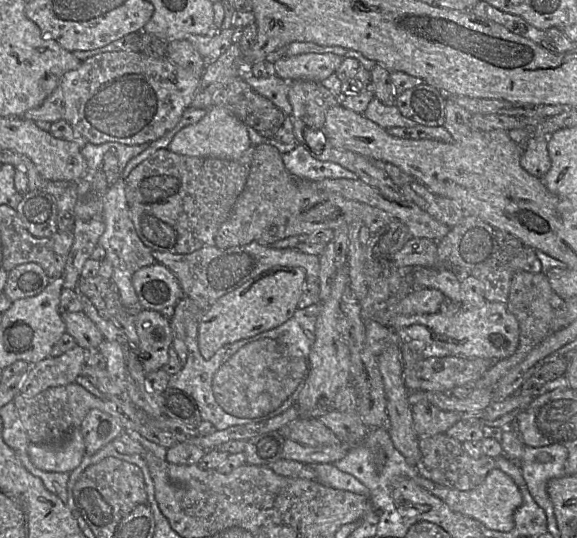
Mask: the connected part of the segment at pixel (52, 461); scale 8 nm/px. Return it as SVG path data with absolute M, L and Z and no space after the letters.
M80 428L70 431L56 444L29 444L32 465L46 474L68 474L82 460L83 436Z

